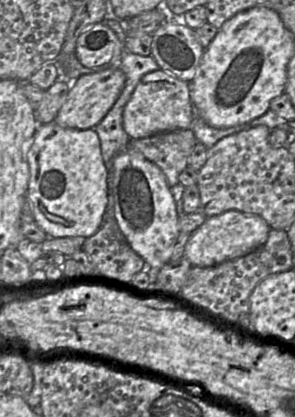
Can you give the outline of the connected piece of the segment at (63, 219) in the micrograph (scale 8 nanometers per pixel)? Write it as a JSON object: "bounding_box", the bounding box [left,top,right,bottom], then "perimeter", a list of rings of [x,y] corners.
{"bounding_box":[27,121,108,238],"perimeter":[[[54,121],[40,124],[27,150],[29,184],[27,198],[31,203],[34,222],[52,238],[94,235],[104,222],[108,202],[107,168],[101,154],[100,140],[94,129],[70,129]]]}

